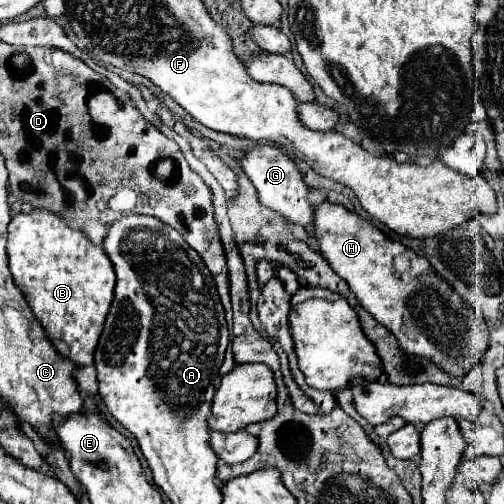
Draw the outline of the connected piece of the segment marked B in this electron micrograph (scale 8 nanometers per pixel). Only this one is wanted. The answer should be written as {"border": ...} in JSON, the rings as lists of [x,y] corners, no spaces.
{"border":[[[34,209],[32,213],[18,213],[12,217],[8,225],[8,261],[16,285],[26,295],[56,351],[74,365],[94,365],[94,351],[102,335],[116,285],[116,273],[104,249],[90,243],[82,231],[70,229],[58,215],[46,209]]]}

